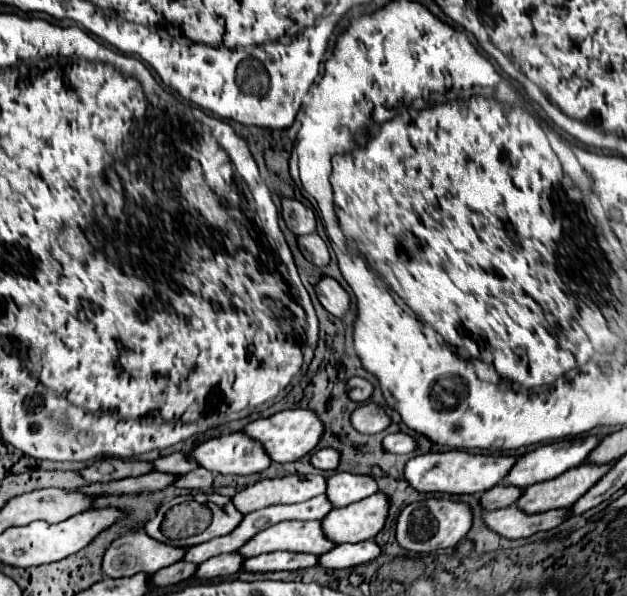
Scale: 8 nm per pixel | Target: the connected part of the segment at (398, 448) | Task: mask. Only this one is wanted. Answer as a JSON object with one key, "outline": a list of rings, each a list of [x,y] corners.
{"outline":[[[394,433],[382,441],[384,449],[390,453],[412,453],[418,449],[418,439],[408,433]]]}

